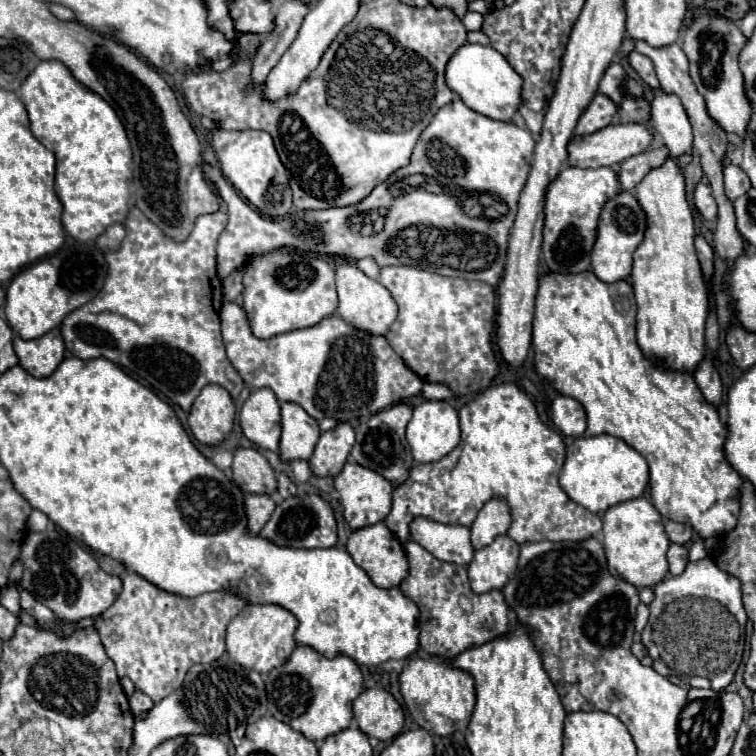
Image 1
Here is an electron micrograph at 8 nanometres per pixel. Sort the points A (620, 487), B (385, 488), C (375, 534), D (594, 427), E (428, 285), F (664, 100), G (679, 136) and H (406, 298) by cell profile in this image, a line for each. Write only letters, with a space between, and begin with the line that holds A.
A
B
C
D
E H
F G

